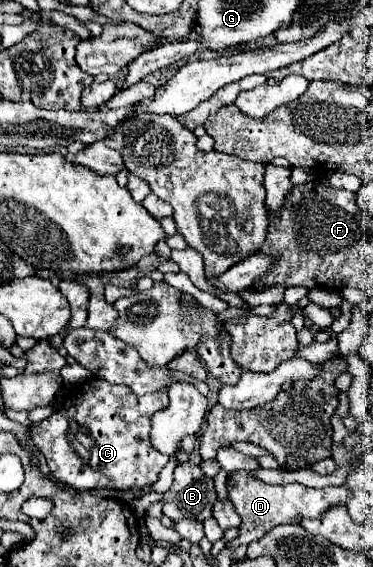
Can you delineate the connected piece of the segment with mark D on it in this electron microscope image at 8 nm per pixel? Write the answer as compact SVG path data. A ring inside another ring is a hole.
M236 471L228 475L228 499L236 507L236 513L240 513L242 525L240 535L228 543L230 549L236 549L240 543L248 545L256 541L258 537L264 537L272 527L282 523L300 523L302 519L316 519L326 509L330 509L336 503L346 503L350 497L350 491L346 485L340 487L326 487L326 489L310 489L300 483L288 483L288 485L268 485L256 477L252 477L246 471Z

